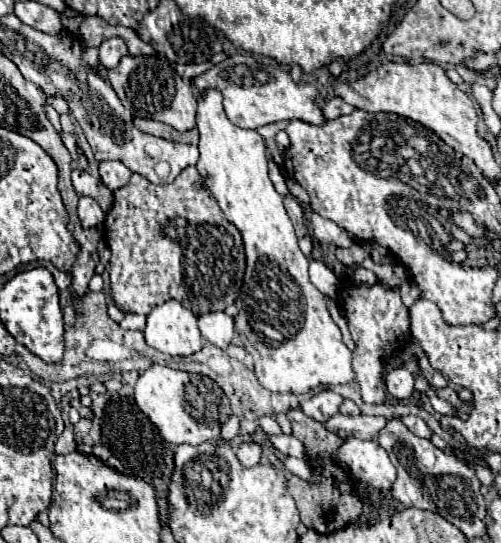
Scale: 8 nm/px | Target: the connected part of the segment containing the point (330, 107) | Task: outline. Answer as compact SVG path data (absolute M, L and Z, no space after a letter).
M331 98L331 100L327 100L325 104L323 104L323 108L321 108L321 112L323 112L323 116L327 118L327 120L331 120L331 118L337 118L337 116L341 116L341 114L351 114L355 108L351 106L351 104L347 104L345 100L341 100L341 98Z

